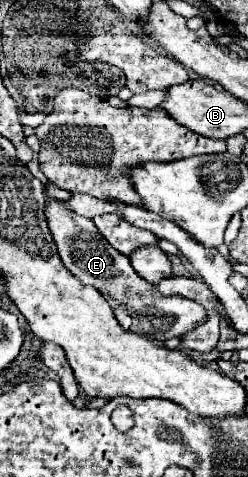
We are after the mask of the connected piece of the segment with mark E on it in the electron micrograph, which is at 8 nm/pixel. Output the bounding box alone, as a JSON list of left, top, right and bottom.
[45,202,207,342]

